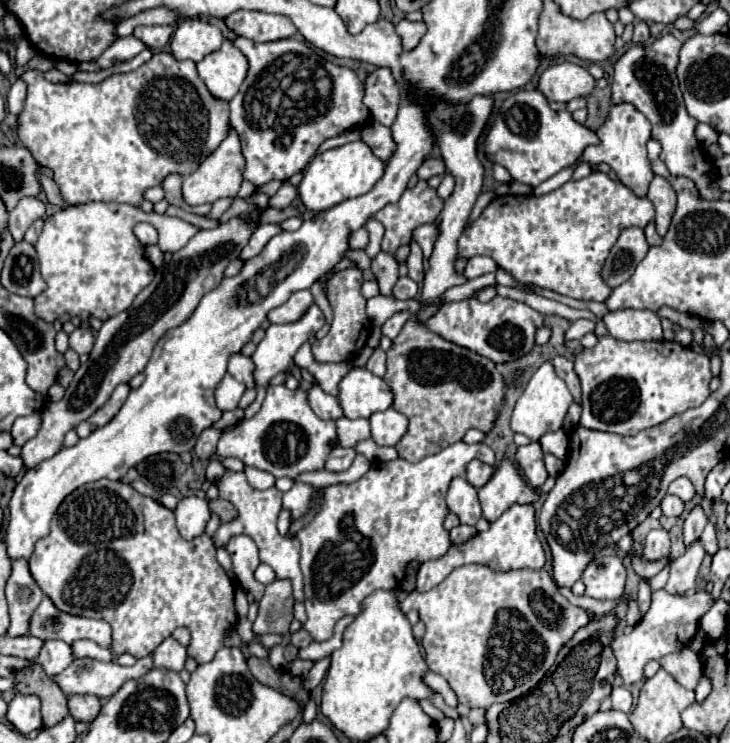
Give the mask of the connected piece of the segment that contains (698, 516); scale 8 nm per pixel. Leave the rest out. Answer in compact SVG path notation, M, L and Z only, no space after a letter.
M694 507L694 509L690 511L690 515L686 517L686 521L684 521L684 545L686 545L686 549L688 549L694 541L700 539L700 535L702 535L706 523L708 523L708 519L706 519L704 511L702 511L700 507Z

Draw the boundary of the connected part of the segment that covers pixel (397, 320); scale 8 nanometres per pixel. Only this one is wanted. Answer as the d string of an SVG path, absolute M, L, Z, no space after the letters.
M400 311L400 313L392 315L392 317L382 325L382 333L384 333L386 337L394 339L394 337L402 331L404 323L406 323L410 317L412 317L412 313L410 313L410 311Z

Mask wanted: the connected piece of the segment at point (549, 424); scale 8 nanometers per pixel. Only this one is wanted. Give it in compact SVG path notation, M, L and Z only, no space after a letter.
M544 363L532 375L532 379L528 381L520 399L516 401L516 407L514 407L514 413L512 413L512 431L522 433L522 435L530 437L532 441L538 441L542 435L562 429L570 403L572 403L572 395L568 391L566 383L556 375L552 363Z

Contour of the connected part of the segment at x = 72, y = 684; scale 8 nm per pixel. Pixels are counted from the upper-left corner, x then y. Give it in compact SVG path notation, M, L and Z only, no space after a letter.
M146 655L136 661L132 667L122 667L114 661L102 663L96 659L74 659L62 673L54 675L52 681L70 695L96 695L110 697L126 681L140 679L152 669L152 655Z

